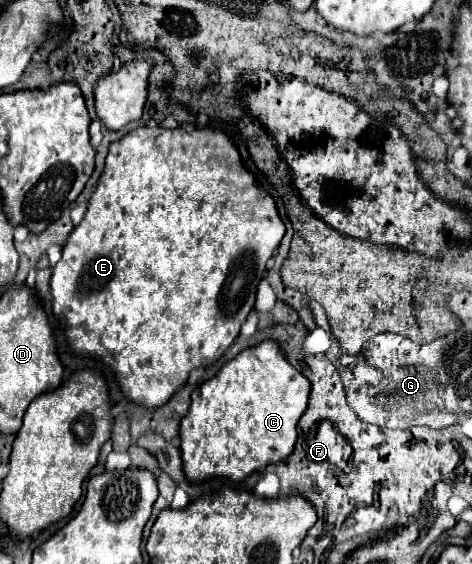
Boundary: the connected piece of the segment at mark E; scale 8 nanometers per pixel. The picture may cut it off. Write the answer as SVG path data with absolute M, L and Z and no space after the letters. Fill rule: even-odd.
M187 124L167 130L163 126L143 126L121 140L113 142L109 154L105 158L103 174L97 182L97 188L89 200L85 218L79 226L69 234L61 260L53 266L51 274L51 296L53 296L53 316L65 322L65 338L67 346L77 356L93 356L99 358L113 374L123 392L123 396L145 408L159 408L169 402L169 398L187 382L191 370L201 368L209 362L215 362L223 356L229 344L237 338L241 324L247 320L253 310L253 296L257 292L257 284L265 274L265 264L271 258L273 250L279 246L285 236L285 224L279 218L275 200L267 194L267 190L255 180L255 176L243 166L241 156L231 142L231 138L217 128L191 128Z

